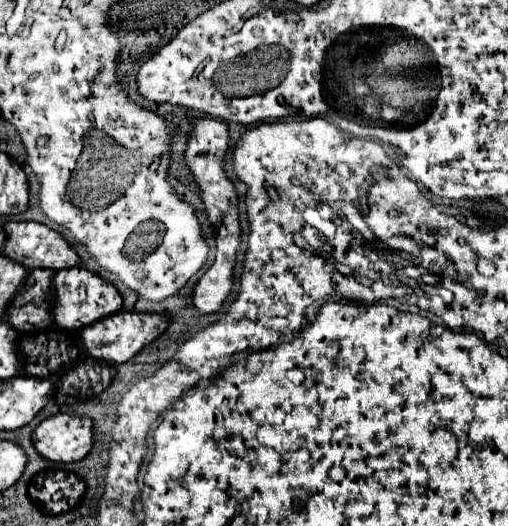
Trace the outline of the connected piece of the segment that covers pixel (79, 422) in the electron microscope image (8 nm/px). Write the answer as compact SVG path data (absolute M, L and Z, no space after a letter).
M59 413L33 431L35 449L57 463L81 461L93 449L93 419Z

